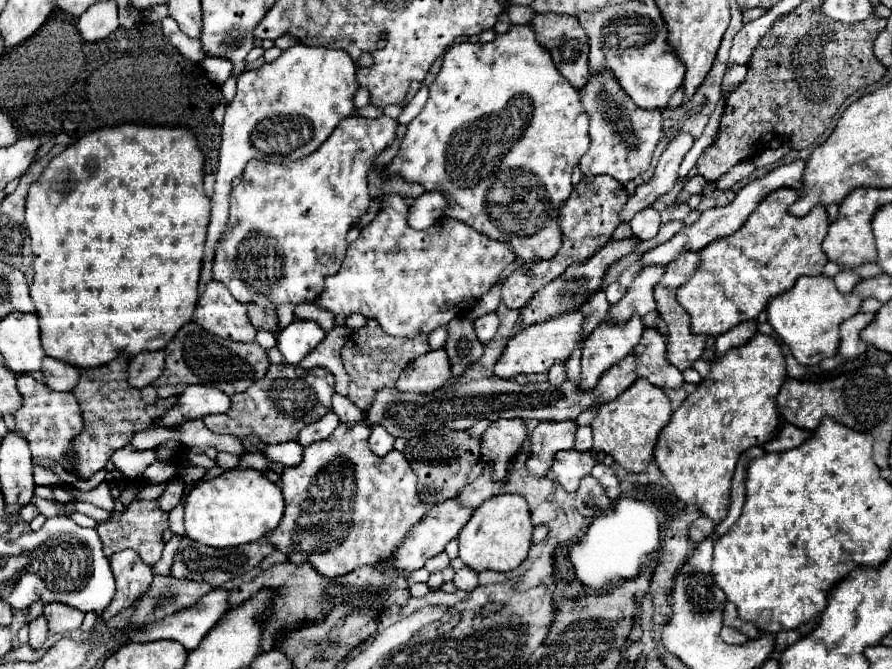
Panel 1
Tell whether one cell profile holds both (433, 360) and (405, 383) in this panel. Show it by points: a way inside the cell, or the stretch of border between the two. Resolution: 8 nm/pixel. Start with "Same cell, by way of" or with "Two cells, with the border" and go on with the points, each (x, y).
Same cell, by way of (422, 374)

